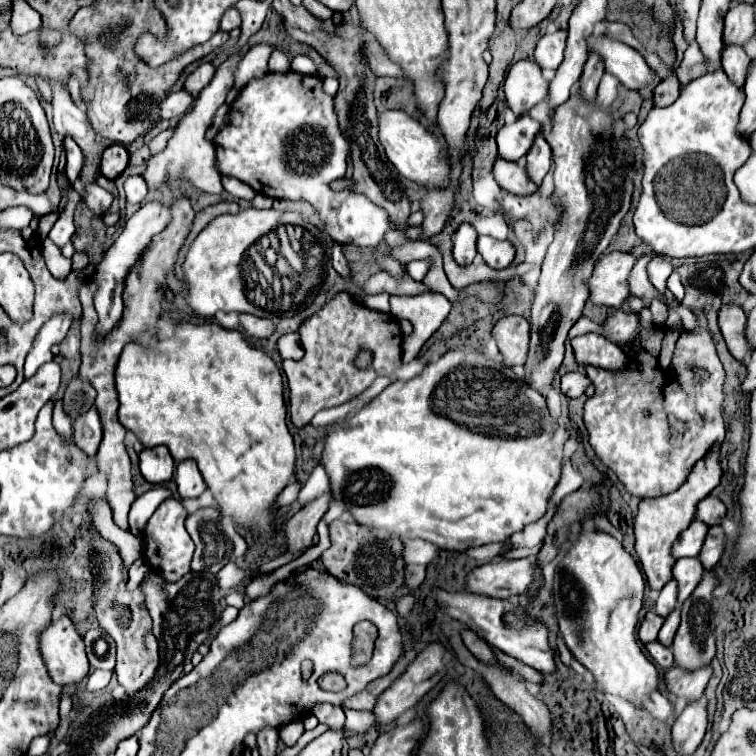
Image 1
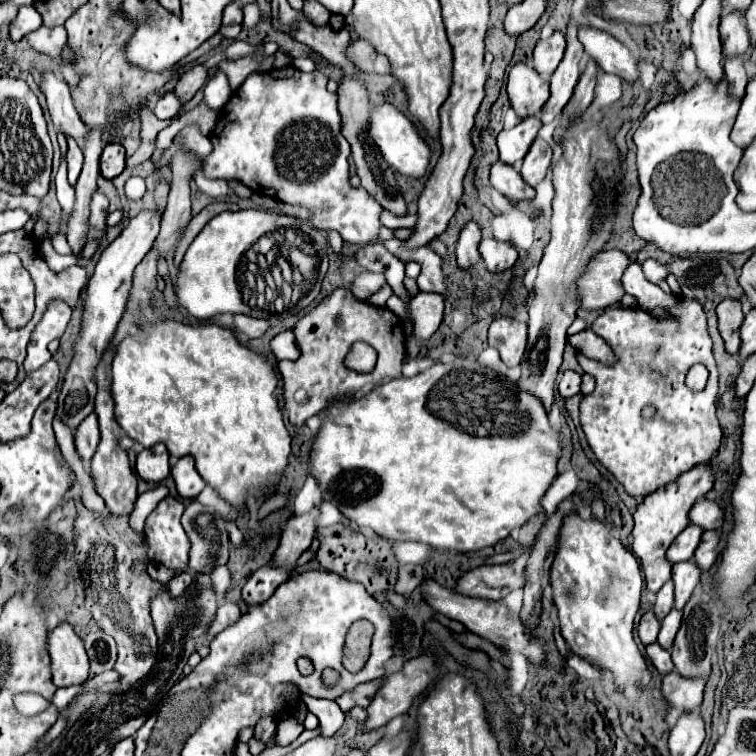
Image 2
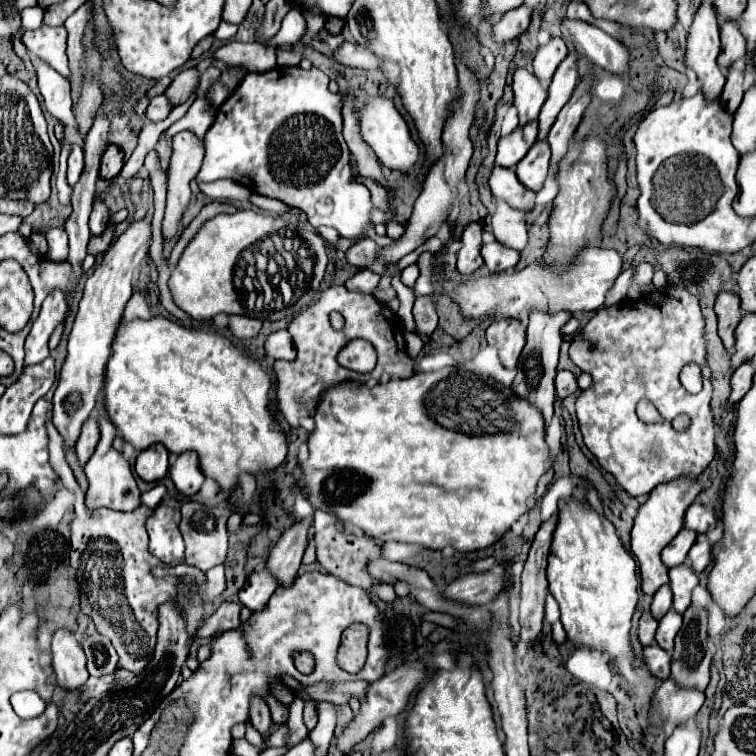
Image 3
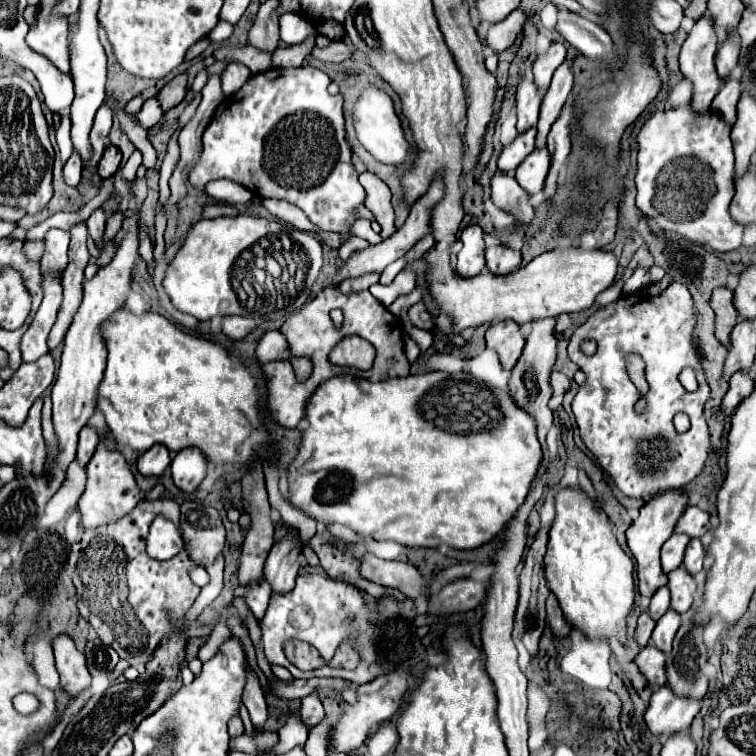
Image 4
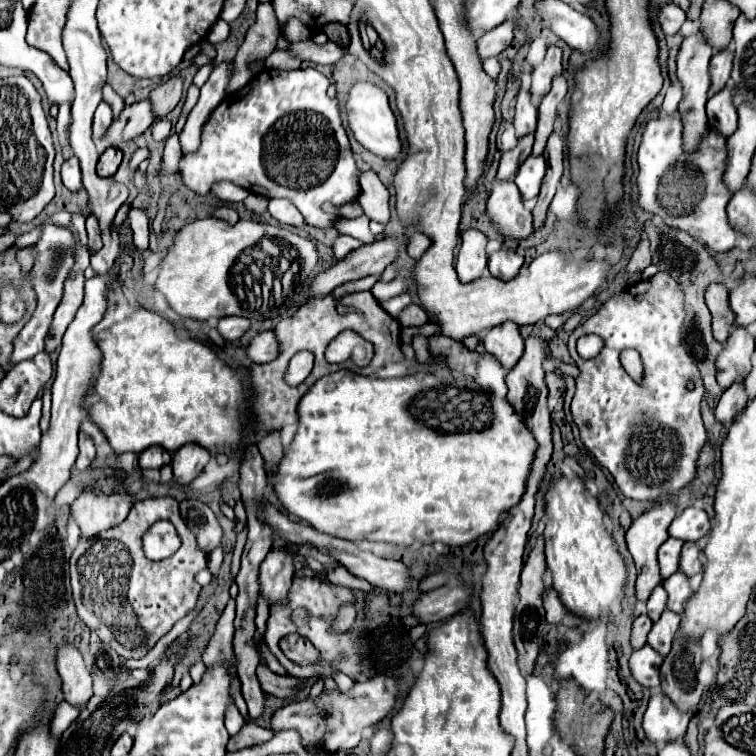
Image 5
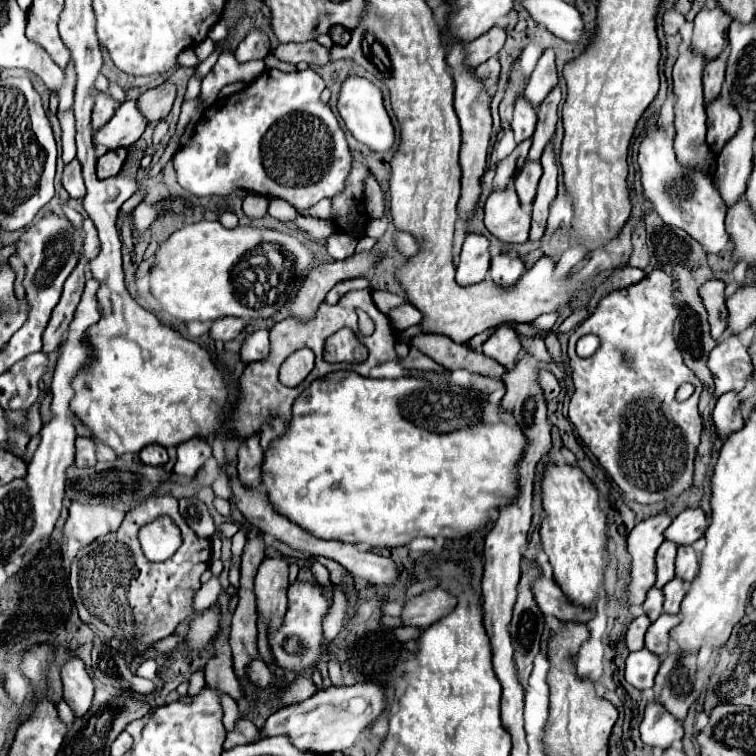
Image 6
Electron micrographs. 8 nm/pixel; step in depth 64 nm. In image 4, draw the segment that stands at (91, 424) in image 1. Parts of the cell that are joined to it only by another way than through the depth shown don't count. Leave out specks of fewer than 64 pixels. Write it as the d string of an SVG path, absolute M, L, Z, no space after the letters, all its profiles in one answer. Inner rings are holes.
M84 426L80 430L80 442L78 442L78 454L76 454L76 460L78 460L78 464L82 468L90 462L92 454L96 452L96 446L98 446L98 434L96 434L96 430L90 428L90 426Z

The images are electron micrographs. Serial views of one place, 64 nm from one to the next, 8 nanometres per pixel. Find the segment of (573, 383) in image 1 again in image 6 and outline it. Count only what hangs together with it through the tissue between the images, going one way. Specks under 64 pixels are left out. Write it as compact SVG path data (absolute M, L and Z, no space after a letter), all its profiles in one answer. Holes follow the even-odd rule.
M548 370L538 372L538 384L540 384L546 400L554 400L560 394L560 384L558 384L556 376L552 372L548 372Z

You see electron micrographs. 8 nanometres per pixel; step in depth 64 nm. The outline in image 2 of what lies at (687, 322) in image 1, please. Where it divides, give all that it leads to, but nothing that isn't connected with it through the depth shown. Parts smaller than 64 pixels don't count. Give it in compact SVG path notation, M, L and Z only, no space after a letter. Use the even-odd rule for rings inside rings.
M632 262L626 268L626 272L622 276L622 288L626 294L632 294L644 310L654 310L656 306L662 306L672 314L676 312L678 298L662 292L656 284L648 282L642 274L642 264L638 264L638 262Z

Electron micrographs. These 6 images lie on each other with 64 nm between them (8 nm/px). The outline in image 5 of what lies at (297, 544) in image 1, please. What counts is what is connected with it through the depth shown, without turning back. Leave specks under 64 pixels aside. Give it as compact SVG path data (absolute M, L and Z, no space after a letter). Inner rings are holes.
M286 548L272 550L260 564L260 574L258 574L260 596L264 596L270 606L284 604L292 578L294 578L292 554Z

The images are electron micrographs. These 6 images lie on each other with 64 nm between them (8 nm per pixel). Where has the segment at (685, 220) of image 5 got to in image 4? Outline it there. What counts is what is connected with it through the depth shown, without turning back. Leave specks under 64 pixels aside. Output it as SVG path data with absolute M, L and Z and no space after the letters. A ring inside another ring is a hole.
M690 104L660 110L646 120L638 134L638 174L636 174L636 206L664 230L666 236L678 236L696 244L708 246L714 252L730 252L742 244L742 224L734 224L728 214L728 204L734 196L734 152L730 142L730 126L720 116L706 112L696 116Z

